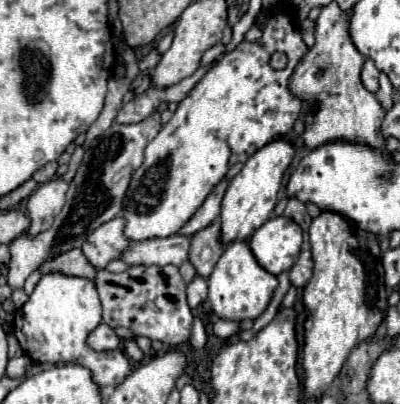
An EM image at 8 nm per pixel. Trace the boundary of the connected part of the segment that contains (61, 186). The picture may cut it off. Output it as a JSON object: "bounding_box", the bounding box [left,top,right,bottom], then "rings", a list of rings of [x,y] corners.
{"bounding_box":[26,177,68,237],"rings":[[[56,177],[52,181],[42,183],[28,197],[28,203],[26,203],[28,217],[30,217],[28,233],[32,233],[32,237],[36,237],[36,233],[42,233],[44,229],[52,227],[56,213],[60,213],[60,209],[64,207],[66,191],[68,191],[68,183],[60,177]]]}

